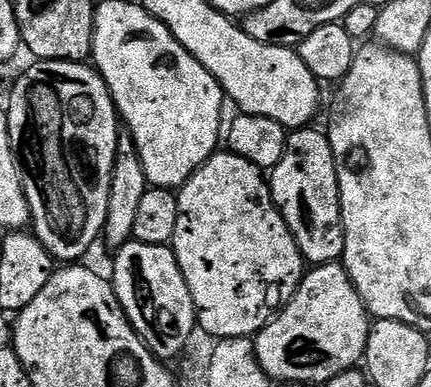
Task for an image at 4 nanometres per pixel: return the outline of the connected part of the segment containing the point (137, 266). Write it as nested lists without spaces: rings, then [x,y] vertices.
[[[132,239],[113,253],[112,283],[120,306],[130,319],[148,350],[163,362],[186,352],[189,336],[196,327],[192,294],[184,282],[184,274],[174,257],[173,247],[161,244],[148,246]]]

